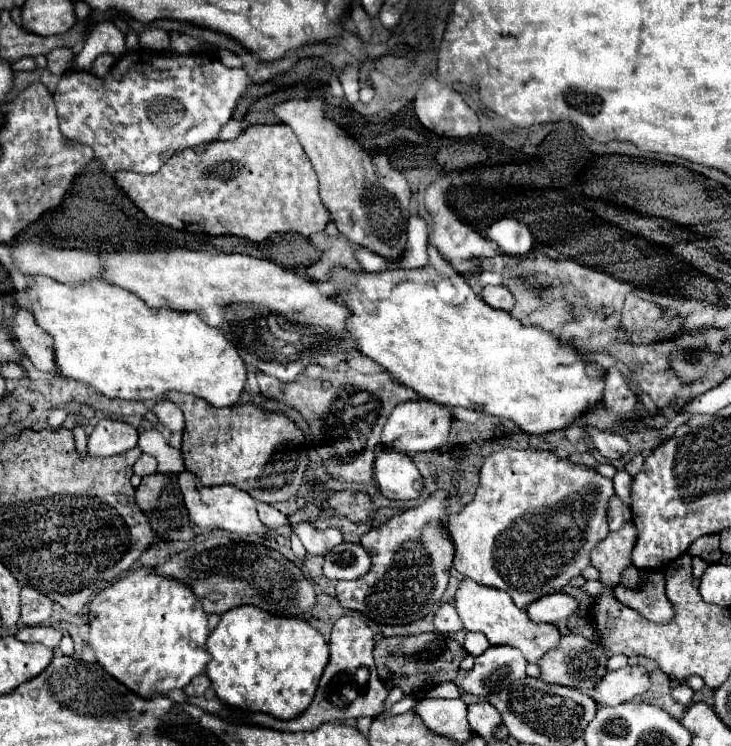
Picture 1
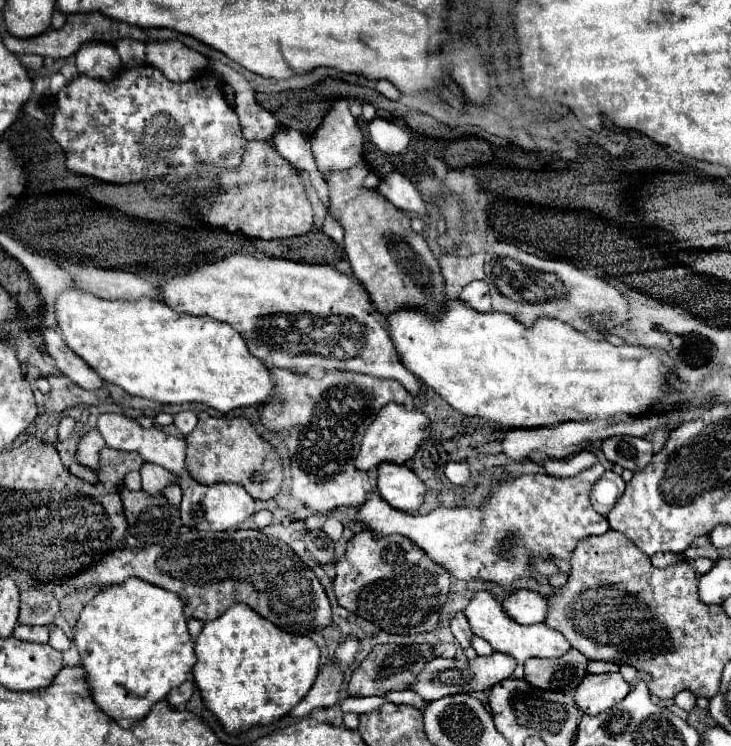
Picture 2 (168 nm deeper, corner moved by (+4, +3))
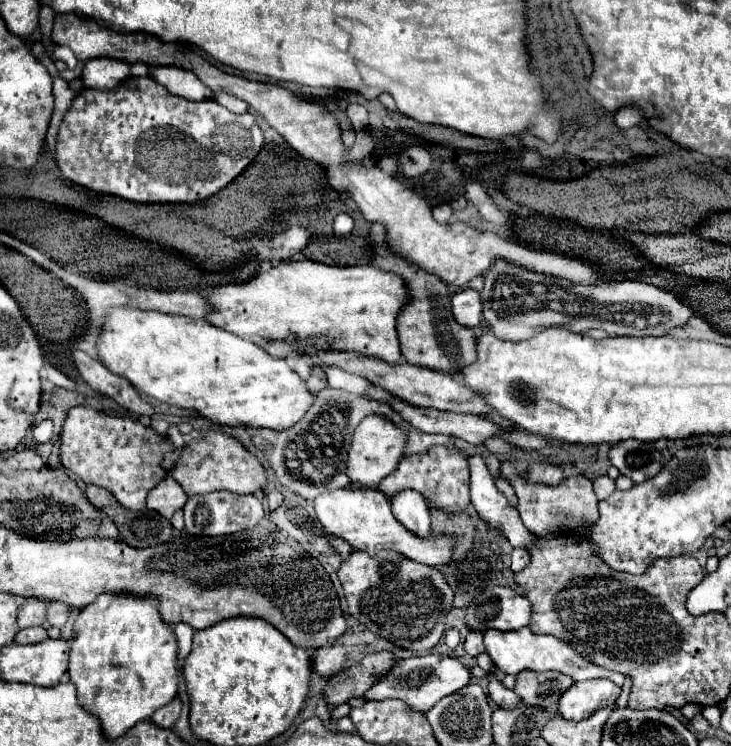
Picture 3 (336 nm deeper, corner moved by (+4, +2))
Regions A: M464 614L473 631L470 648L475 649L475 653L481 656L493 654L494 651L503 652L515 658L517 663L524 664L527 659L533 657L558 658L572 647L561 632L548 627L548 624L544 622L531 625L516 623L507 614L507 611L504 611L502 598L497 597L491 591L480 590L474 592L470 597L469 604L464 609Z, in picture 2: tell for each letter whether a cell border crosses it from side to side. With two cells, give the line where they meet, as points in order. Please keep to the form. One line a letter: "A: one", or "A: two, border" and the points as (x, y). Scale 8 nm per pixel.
A: two, border (473, 635), (482, 637), (493, 651)

